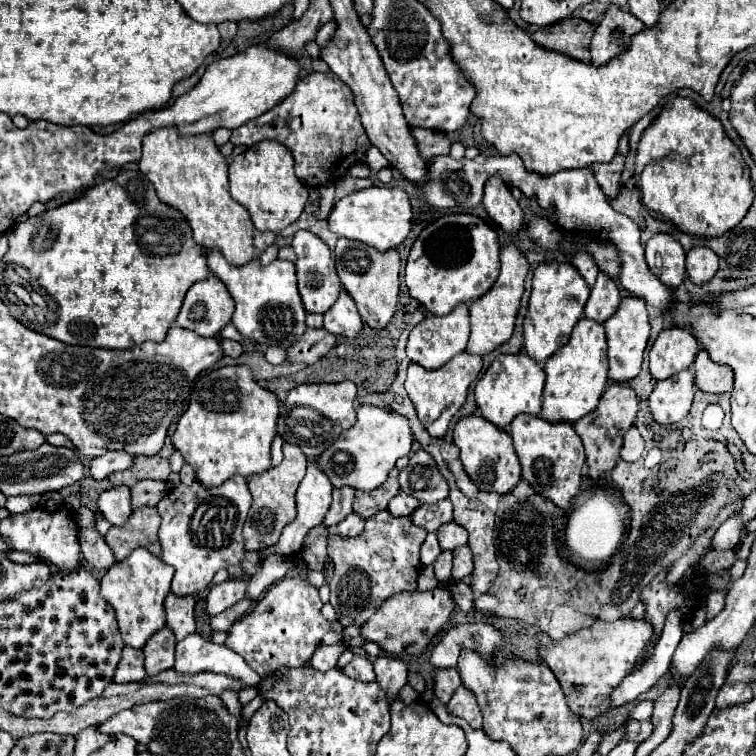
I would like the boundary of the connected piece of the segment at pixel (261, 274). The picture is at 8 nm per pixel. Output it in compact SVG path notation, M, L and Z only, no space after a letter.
M210 252L208 268L226 284L230 296L236 302L236 312L232 316L232 324L236 330L248 338L258 342L260 346L272 346L288 350L300 336L306 332L306 312L298 294L296 268L292 262L274 260L268 266L262 266L258 260L252 260L244 266L232 266L220 252Z

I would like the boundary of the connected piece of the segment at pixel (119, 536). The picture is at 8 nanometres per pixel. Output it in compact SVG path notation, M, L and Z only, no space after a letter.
M138 508L132 512L128 524L112 526L104 540L112 548L116 560L124 560L138 546L146 548L154 556L160 556L158 528L160 516L156 508Z

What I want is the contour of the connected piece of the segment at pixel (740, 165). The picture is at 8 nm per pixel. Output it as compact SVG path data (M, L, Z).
M674 98L644 130L636 152L636 174L644 206L656 218L670 220L682 232L690 232L694 236L722 236L744 218L754 198L748 166L744 164L740 150L726 136L722 122L710 112L698 108L690 98Z

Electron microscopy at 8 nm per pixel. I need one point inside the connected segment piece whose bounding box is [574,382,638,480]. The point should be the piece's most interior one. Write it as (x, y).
(602, 431)

